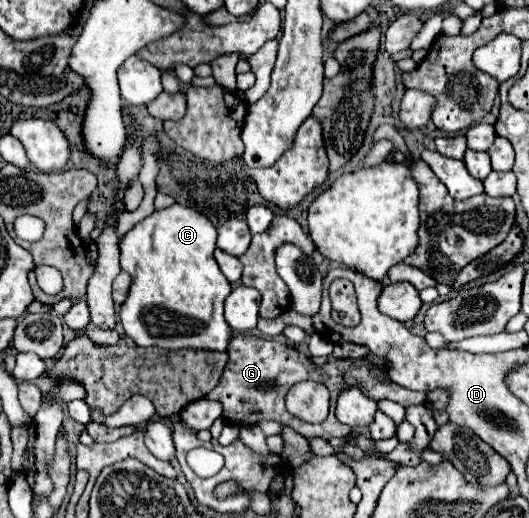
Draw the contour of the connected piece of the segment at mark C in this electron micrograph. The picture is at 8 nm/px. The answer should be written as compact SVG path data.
M174 203L172 207L166 207L162 211L154 211L152 215L148 215L144 221L136 223L126 235L124 239L120 241L120 265L124 271L130 273L132 277L132 287L130 287L130 295L128 299L122 303L120 307L120 321L122 321L122 327L126 331L126 335L136 343L136 345L142 345L142 347L150 347L150 345L156 345L156 347L162 347L162 349L208 349L208 351L226 351L228 343L230 343L230 337L232 337L232 329L230 325L226 323L224 319L224 299L230 295L232 287L228 283L228 279L222 275L216 259L214 259L214 249L216 249L216 229L214 225L202 215L202 213L196 213L194 209L186 207L186 205L180 205L180 203Z

